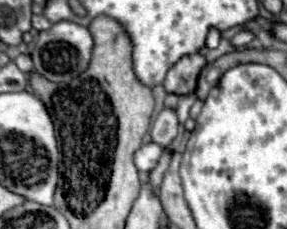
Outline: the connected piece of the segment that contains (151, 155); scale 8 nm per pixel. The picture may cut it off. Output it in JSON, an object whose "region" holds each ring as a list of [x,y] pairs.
{"region":[[[147,143],[147,145],[143,145],[143,147],[135,153],[135,167],[137,167],[139,171],[143,171],[143,173],[153,171],[155,165],[157,165],[157,161],[159,161],[159,157],[161,157],[161,153],[163,153],[163,149],[157,147],[157,143]]]}

